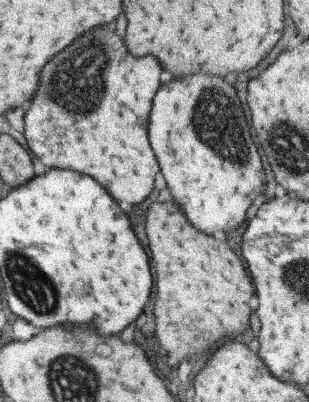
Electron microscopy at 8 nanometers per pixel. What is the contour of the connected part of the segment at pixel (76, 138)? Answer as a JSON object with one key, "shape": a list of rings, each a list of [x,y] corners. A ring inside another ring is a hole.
{"shape":[[[111,26],[93,28],[85,36],[95,38],[75,40],[71,48],[55,56],[43,68],[39,84],[41,88],[35,94],[24,120],[26,147],[45,166],[65,169],[69,166],[71,170],[89,174],[91,178],[97,178],[99,184],[115,200],[139,204],[151,194],[155,174],[159,172],[159,164],[147,140],[147,118],[153,104],[153,96],[161,86],[161,66],[159,62],[155,62],[153,56],[145,56],[141,60],[131,56],[121,38],[115,34],[115,30],[111,30]],[[61,108],[73,110],[75,114],[61,114]]]}

